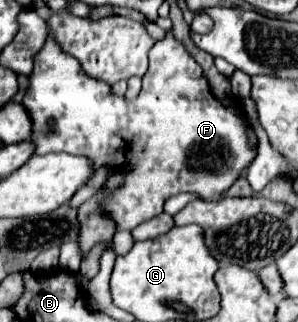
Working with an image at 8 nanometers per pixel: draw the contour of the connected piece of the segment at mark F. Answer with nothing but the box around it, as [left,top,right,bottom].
[23,29,257,231]

